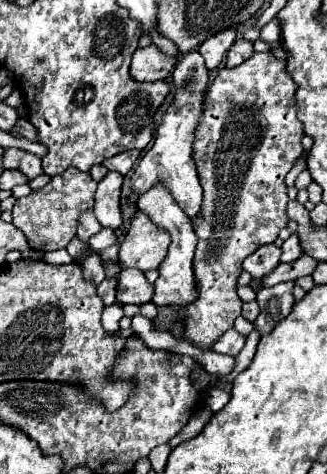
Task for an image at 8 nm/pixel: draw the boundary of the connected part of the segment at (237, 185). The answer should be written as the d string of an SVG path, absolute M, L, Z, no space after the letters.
M253 53L245 63L233 69L221 69L205 91L205 109L193 139L193 161L203 187L201 211L195 219L191 219L199 237L193 259L199 297L185 309L185 339L201 349L211 349L211 345L225 331L229 331L233 321L241 315L243 301L239 299L235 287L243 259L255 253L261 245L273 243L279 237L279 231L289 223L285 213L289 203L285 175L289 173L293 161L303 153L303 125L295 115L295 89L293 79L285 71L285 61L277 59L273 53Z

